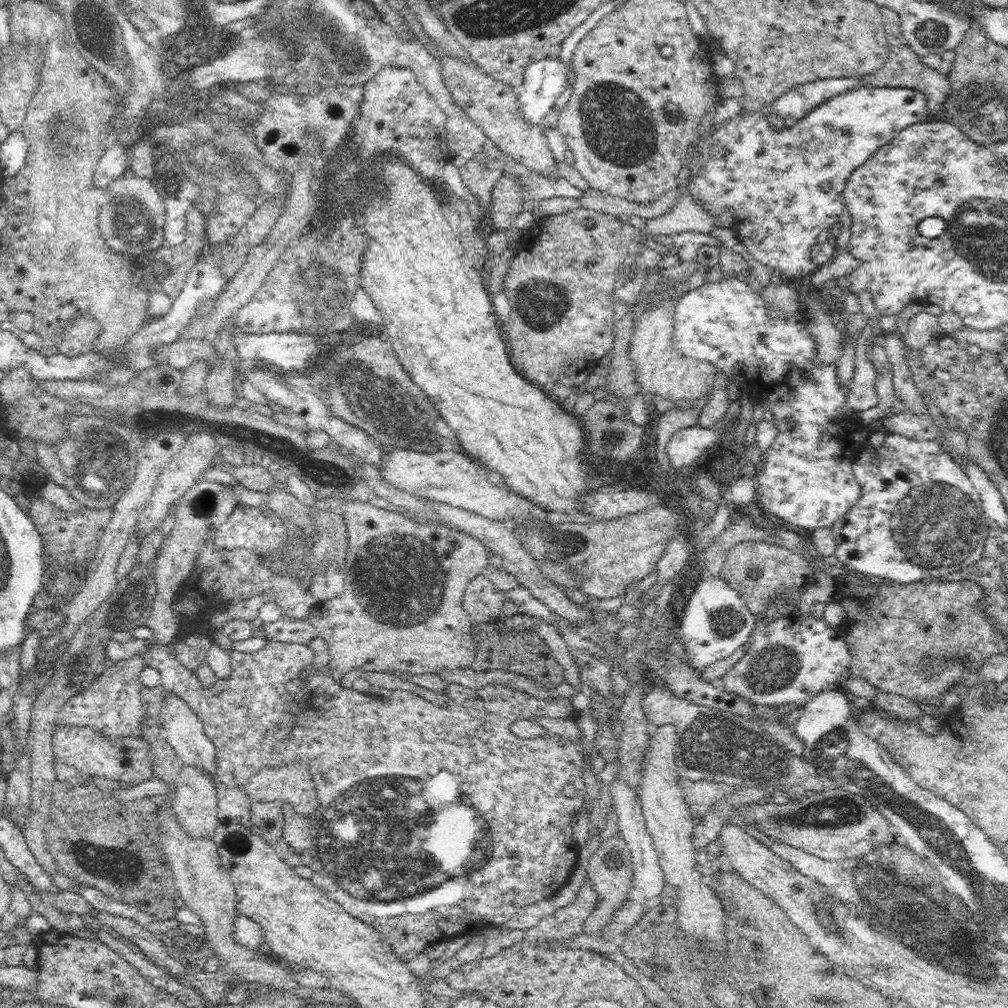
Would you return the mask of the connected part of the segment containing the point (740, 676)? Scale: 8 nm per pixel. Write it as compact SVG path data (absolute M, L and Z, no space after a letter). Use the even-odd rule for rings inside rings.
M812 613L804 618L795 616L793 619L782 616L776 620L760 622L755 627L745 642L747 651L744 656L721 678L721 688L728 694L741 697L746 702L754 705L782 706L806 705L820 692L829 690L831 687L841 685L845 673L850 666L850 651L844 638L830 636L830 627L824 618L815 618Z

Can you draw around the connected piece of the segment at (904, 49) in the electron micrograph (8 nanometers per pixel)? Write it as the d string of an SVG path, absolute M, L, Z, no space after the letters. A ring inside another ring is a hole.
M881 5L878 8L878 13L883 16L889 55L880 70L860 76L860 83L869 87L907 87L918 90L925 94L927 98L930 119L941 119L944 103L946 103L947 97L951 92L948 74L939 74L938 70L931 70L922 63L922 58L912 50L912 47L902 34L901 18L895 10Z

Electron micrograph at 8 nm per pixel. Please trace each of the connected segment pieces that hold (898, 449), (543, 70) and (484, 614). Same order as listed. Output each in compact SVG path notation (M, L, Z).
M887 432L885 443L874 448L881 461L874 465L863 447L852 460L854 478L861 486L861 495L844 516L830 527L836 541L838 562L862 575L910 584L962 572L975 566L982 558L987 538L985 515L980 494L956 461L934 440L912 440L901 434Z
M546 57L533 62L530 67L526 68L523 82L524 90L520 93L518 92L517 100L524 121L532 125L541 126L547 113L549 113L557 103L556 100L561 96L561 93L566 90L569 73L572 73L571 64L568 66L562 59L554 59L552 57Z
M478 575L468 584L463 597L463 609L470 617L471 625L475 623L495 623L500 619L504 602L510 601L506 598L506 592L501 592L489 580L488 576Z

